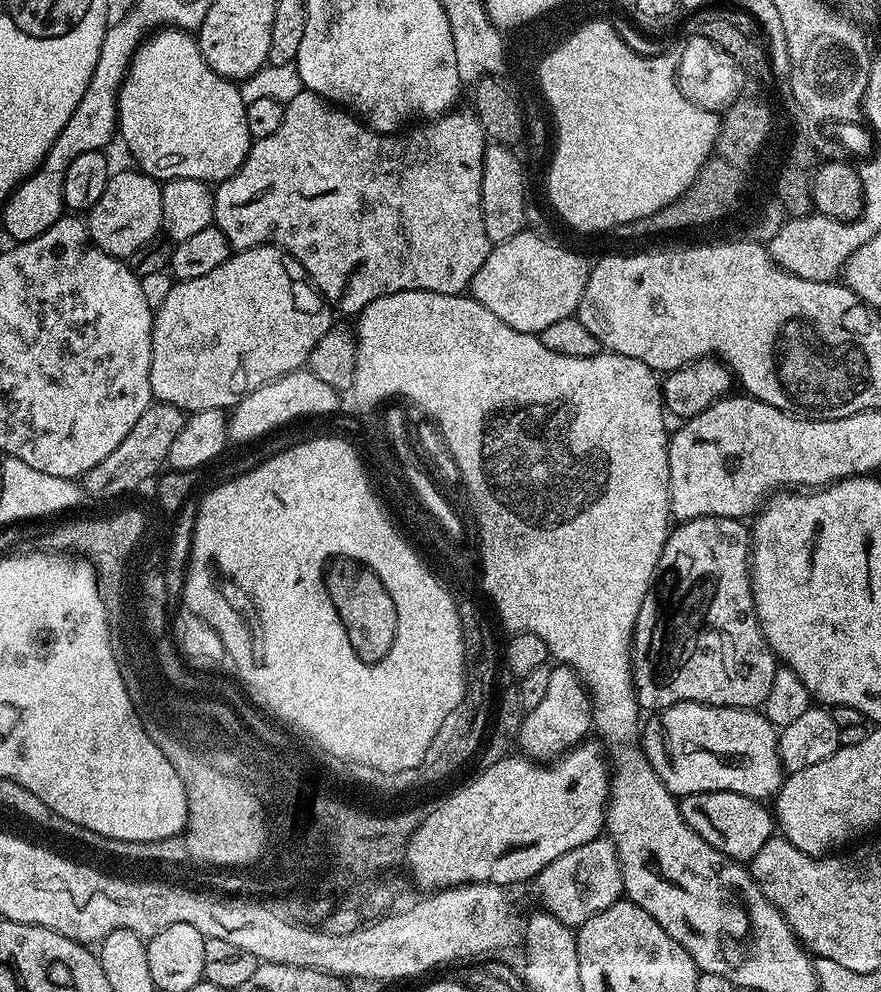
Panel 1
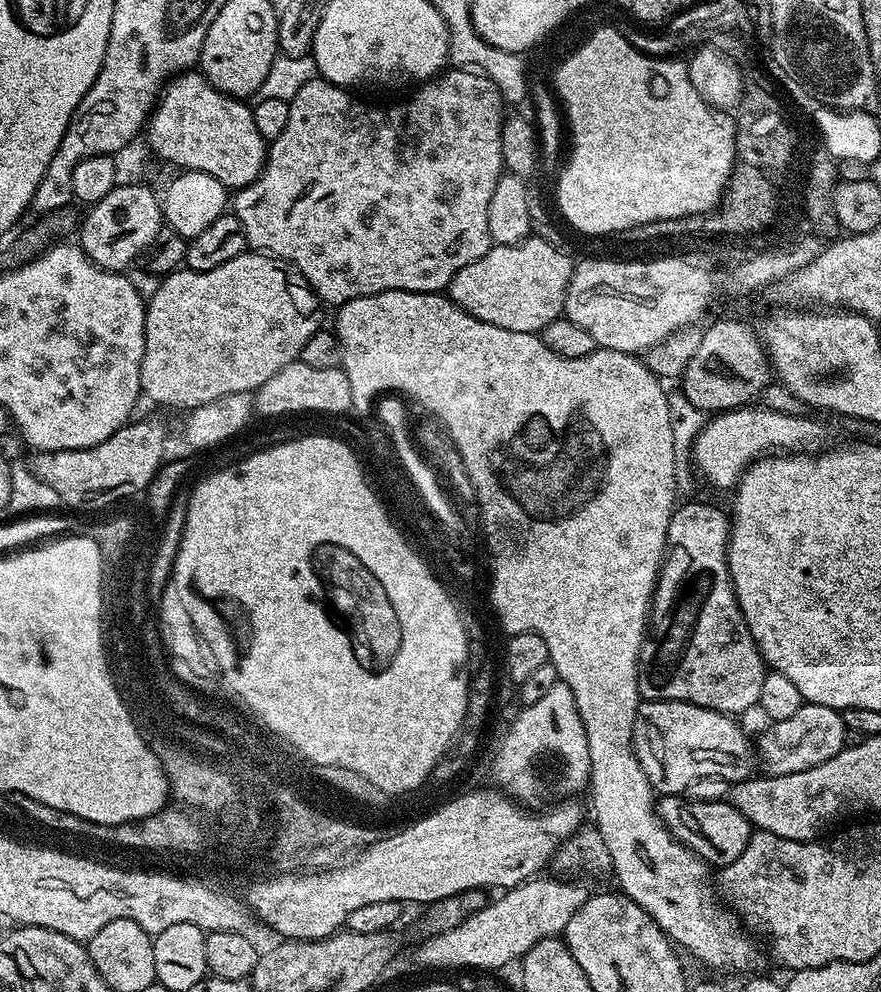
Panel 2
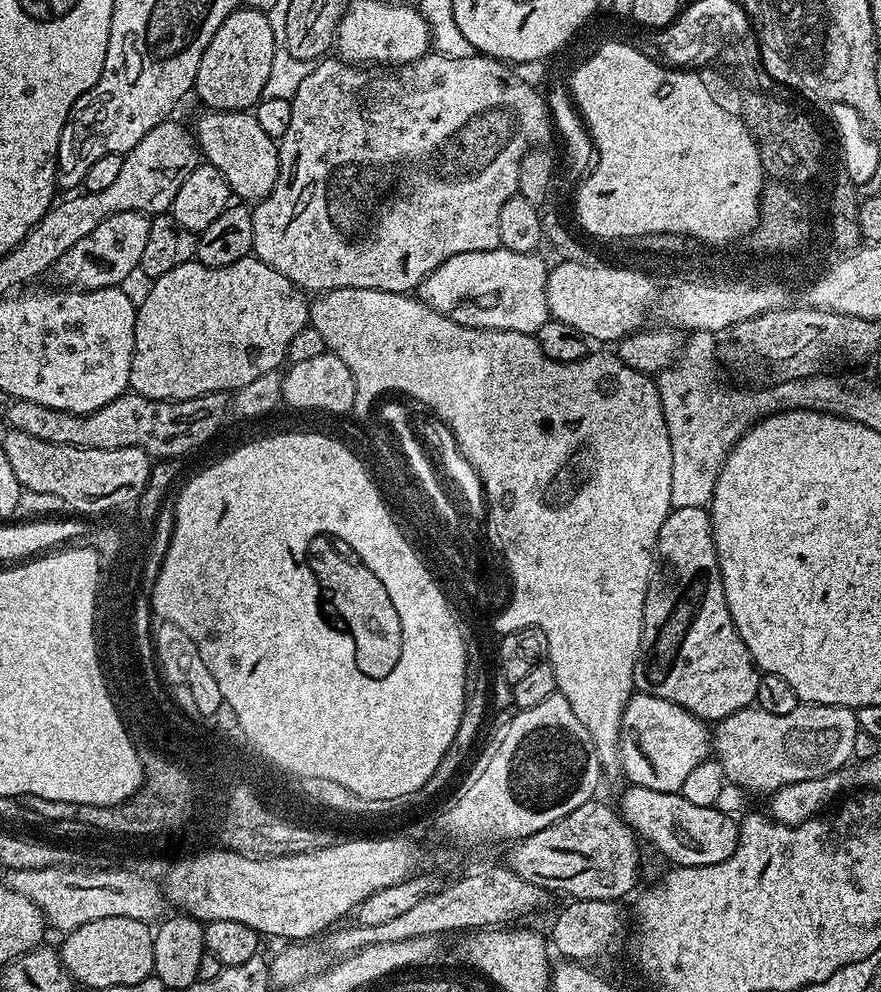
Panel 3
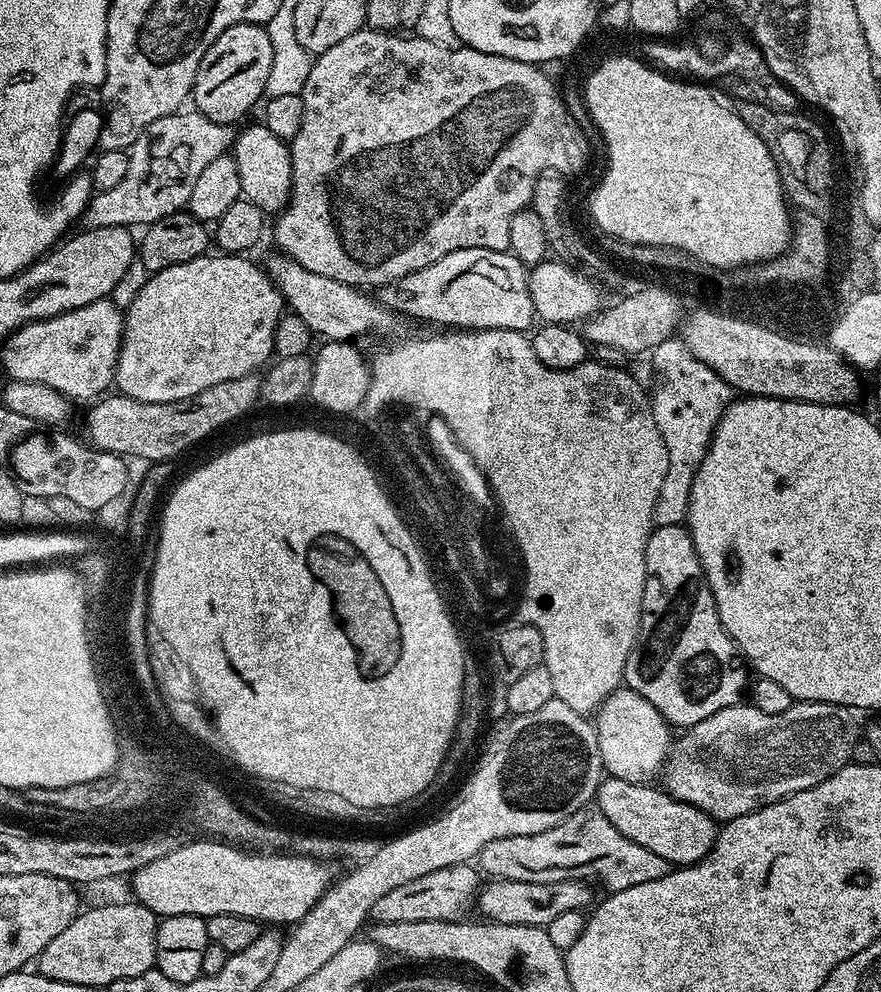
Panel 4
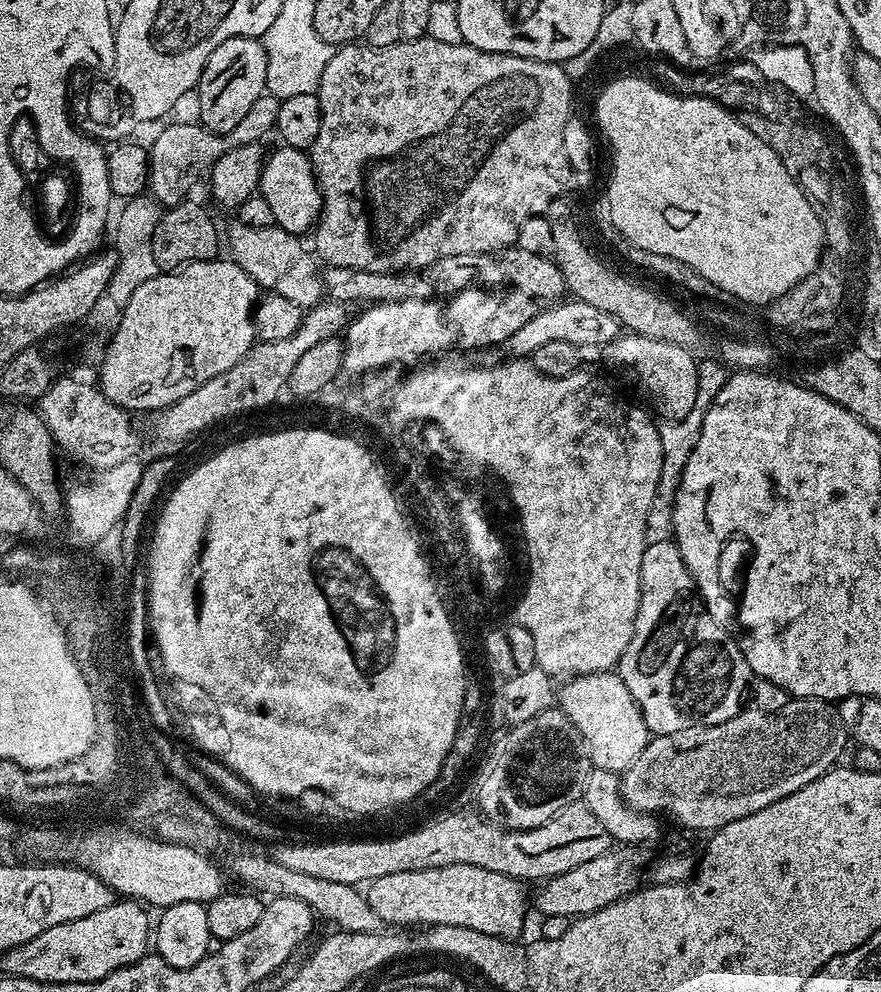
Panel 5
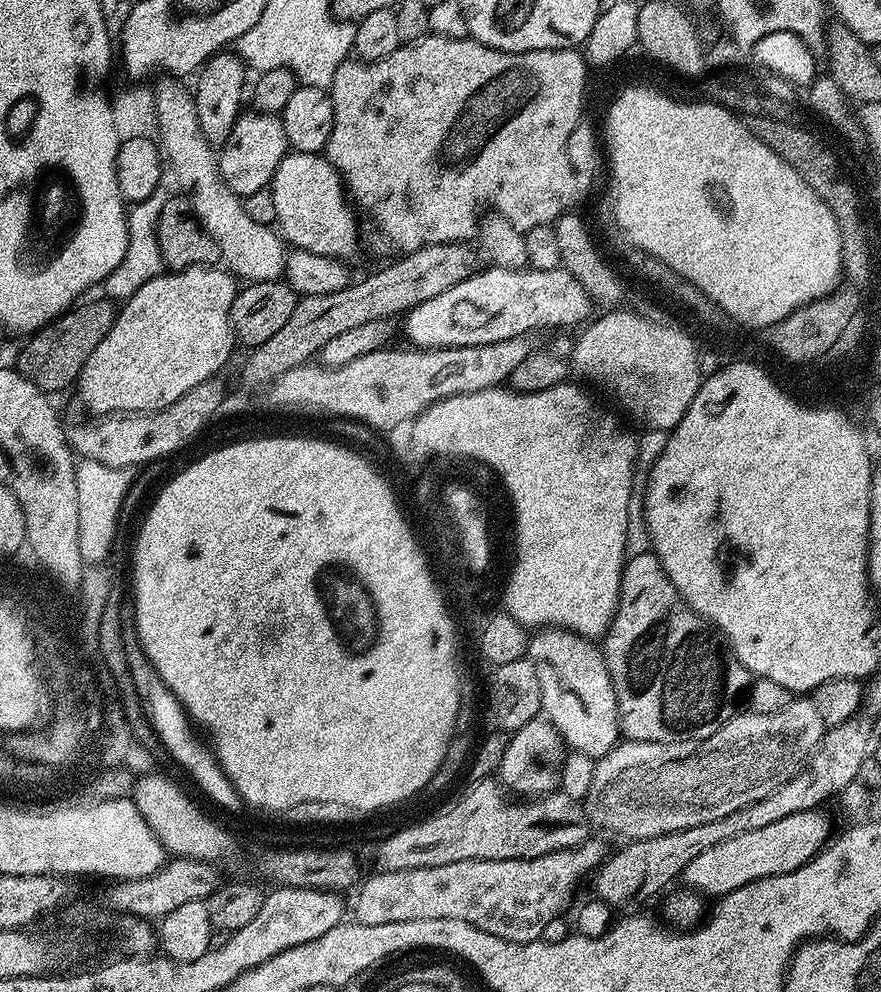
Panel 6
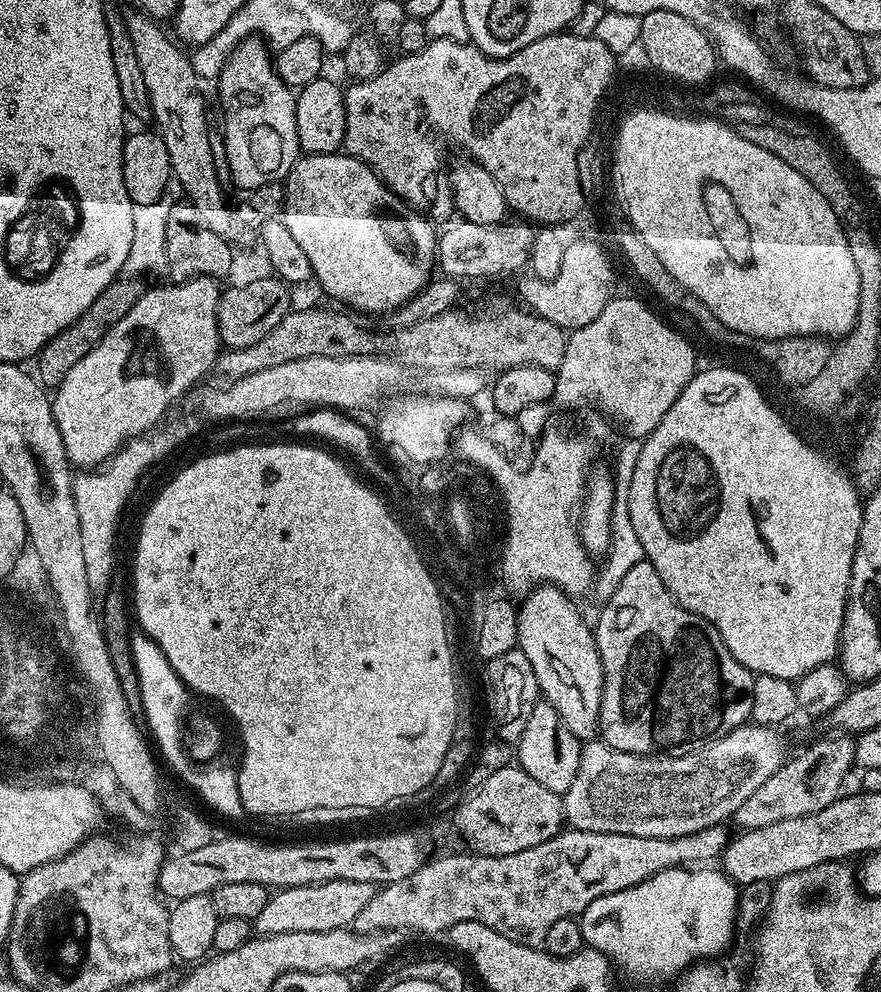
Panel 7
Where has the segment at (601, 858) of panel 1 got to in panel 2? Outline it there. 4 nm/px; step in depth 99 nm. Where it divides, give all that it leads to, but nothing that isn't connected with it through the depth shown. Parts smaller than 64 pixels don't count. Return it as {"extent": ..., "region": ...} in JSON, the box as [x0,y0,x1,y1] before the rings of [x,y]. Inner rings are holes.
{"extent":[416,878,590,968],"region":[[[533,878],[517,888],[509,888],[496,901],[485,903],[472,916],[467,916],[458,926],[440,932],[437,936],[428,936],[425,944],[417,950],[416,956],[428,968],[504,968],[511,960],[519,961],[540,939],[559,937],[566,922],[578,914],[578,910],[588,901],[590,889],[584,882],[573,882],[568,878],[540,880]]]}

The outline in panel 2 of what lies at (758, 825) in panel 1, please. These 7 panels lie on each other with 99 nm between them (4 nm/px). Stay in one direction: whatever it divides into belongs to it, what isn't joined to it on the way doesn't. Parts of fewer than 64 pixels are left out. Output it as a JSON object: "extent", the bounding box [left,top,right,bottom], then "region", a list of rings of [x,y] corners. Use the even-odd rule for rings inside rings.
{"extent":[656,795,753,869],"region":[[[661,795],[656,801],[656,812],[660,821],[668,827],[677,844],[685,844],[695,856],[701,856],[709,866],[717,869],[734,862],[746,850],[746,842],[750,842],[753,827],[750,821],[727,799],[720,800],[684,800],[683,795]]]}

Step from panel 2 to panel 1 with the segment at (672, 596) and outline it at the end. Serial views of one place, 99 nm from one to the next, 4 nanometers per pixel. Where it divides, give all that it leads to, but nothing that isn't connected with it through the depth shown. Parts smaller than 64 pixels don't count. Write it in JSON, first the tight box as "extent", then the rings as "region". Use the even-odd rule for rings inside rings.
{"extent":[634,516,778,710],"region":[[[706,516],[677,523],[668,533],[657,573],[672,572],[672,589],[664,596],[648,657],[634,668],[636,700],[641,709],[659,710],[682,702],[712,704],[715,708],[759,709],[778,667],[776,653],[764,641],[752,597],[750,532],[743,519]]]}

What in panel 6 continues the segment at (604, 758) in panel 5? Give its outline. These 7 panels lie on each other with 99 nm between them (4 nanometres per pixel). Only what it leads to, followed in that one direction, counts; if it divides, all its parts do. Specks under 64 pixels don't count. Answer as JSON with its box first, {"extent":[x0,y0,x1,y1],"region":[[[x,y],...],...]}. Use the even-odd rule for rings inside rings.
{"extent":[527,628,622,758],"region":[[[542,628],[531,637],[527,655],[532,661],[534,670],[538,670],[538,682],[542,686],[540,706],[543,715],[555,726],[565,745],[573,753],[599,758],[616,747],[622,733],[614,686],[604,661],[603,651],[592,644],[595,643],[591,639],[582,637],[576,632],[567,632],[565,628]]]}

